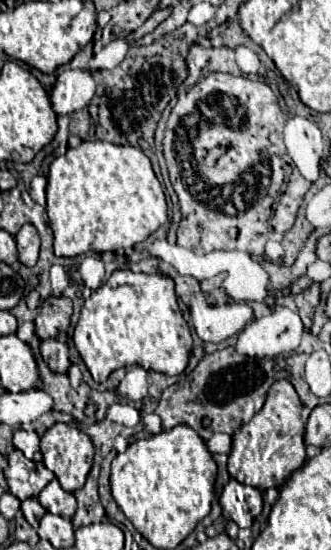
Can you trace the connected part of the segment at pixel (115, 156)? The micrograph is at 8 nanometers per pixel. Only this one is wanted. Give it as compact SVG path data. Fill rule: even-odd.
M83 141L65 155L53 159L47 177L47 215L55 235L57 257L77 257L87 251L117 253L117 249L133 247L167 223L167 203L157 181L151 161L137 147L121 147L105 141Z

